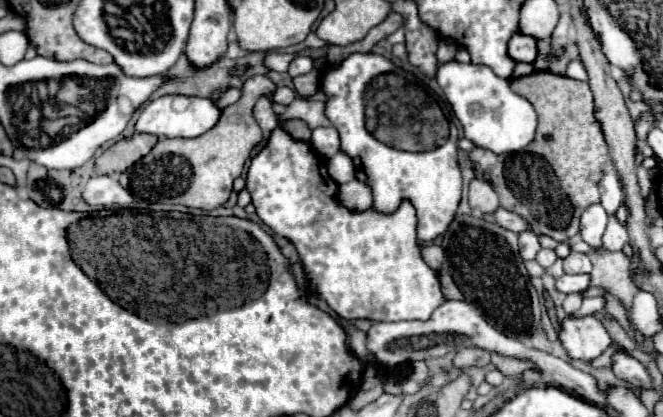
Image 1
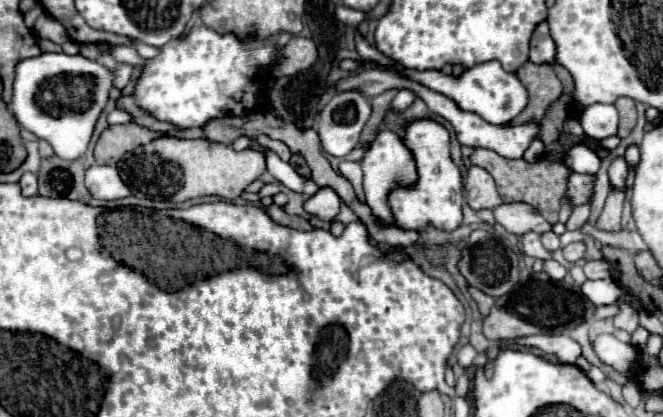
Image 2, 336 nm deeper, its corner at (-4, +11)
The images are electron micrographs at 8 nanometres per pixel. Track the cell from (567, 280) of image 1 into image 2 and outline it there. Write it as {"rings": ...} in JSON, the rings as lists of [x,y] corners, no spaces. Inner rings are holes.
{"rings":[[[546,260],[544,262],[544,272],[552,278],[552,280],[564,280],[566,276],[566,268],[562,264],[558,264],[556,260]]]}

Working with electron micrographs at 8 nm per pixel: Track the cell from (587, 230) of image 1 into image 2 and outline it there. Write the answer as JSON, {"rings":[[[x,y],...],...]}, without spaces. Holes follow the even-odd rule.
{"rings":[[[572,242],[564,248],[564,258],[570,260],[570,262],[576,262],[580,258],[584,258],[586,254],[586,244],[584,242]]]}

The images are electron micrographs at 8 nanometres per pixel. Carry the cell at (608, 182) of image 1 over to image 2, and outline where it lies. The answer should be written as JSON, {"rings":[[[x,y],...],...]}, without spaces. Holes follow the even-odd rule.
{"rings":[[[592,104],[588,106],[582,116],[580,124],[584,134],[594,140],[604,140],[616,136],[618,132],[618,112],[612,104]]]}

